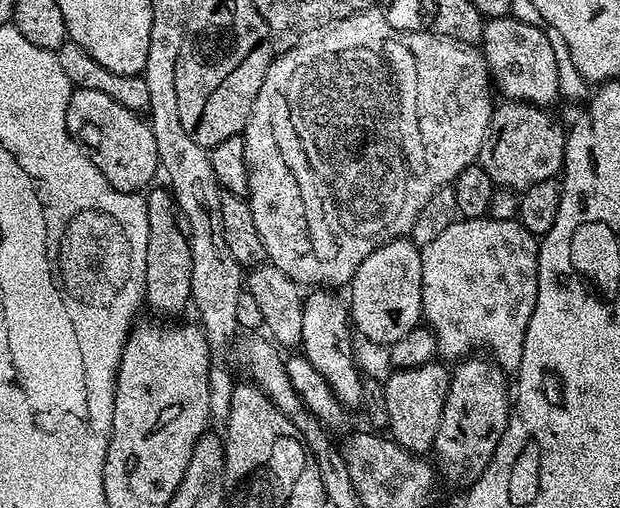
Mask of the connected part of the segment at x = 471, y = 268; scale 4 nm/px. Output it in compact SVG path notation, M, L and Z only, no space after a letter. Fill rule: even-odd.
M459 218L448 225L440 237L421 248L422 252L422 317L425 326L436 337L438 355L443 360L462 361L477 347L483 347L489 358L503 372L517 372L524 357L524 337L528 321L536 309L538 296L539 240L517 218Z

